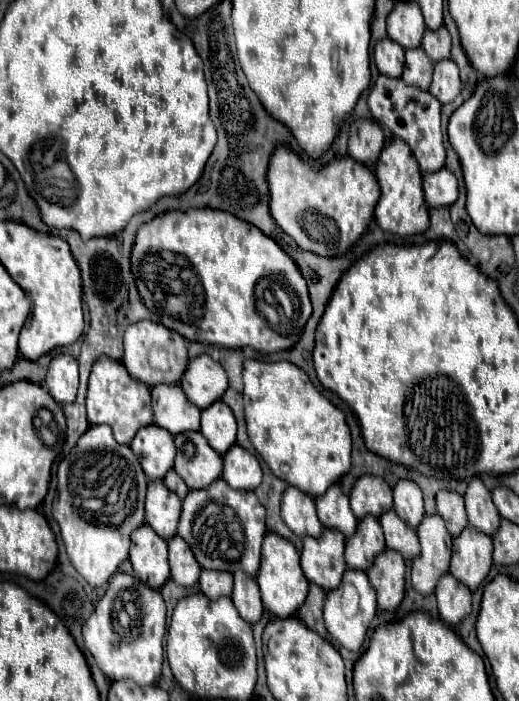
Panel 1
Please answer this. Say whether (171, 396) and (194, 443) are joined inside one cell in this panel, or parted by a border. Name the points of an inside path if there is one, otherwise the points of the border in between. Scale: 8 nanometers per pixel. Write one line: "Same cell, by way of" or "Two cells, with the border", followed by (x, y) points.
Two cells, with the border (174, 436), (179, 435), (179, 433), (200, 430)

